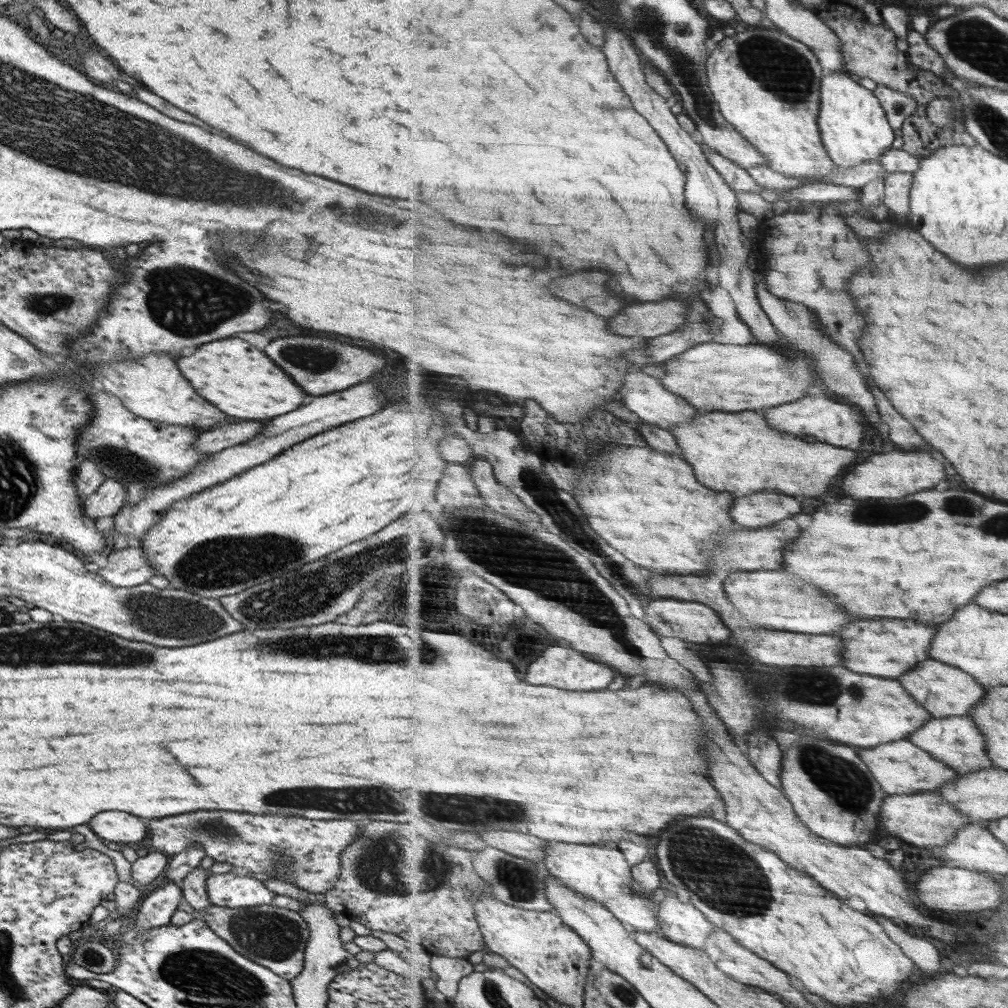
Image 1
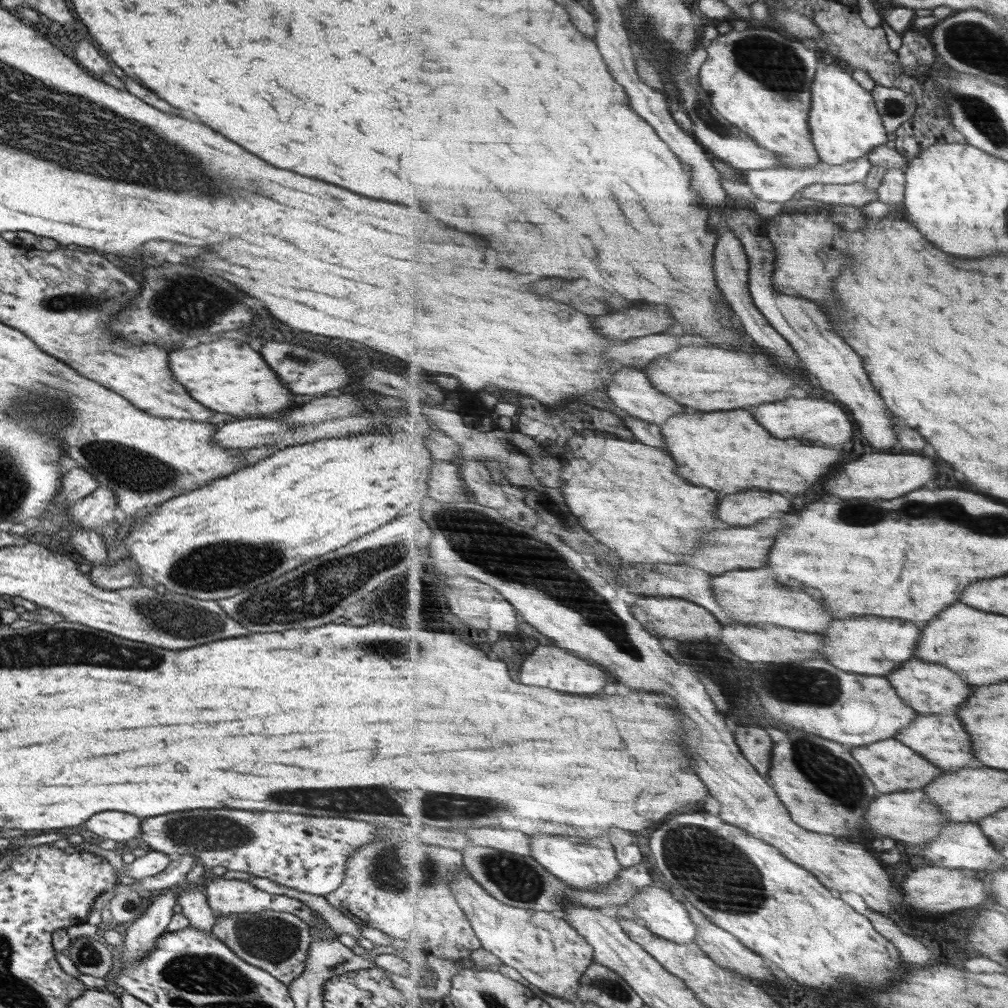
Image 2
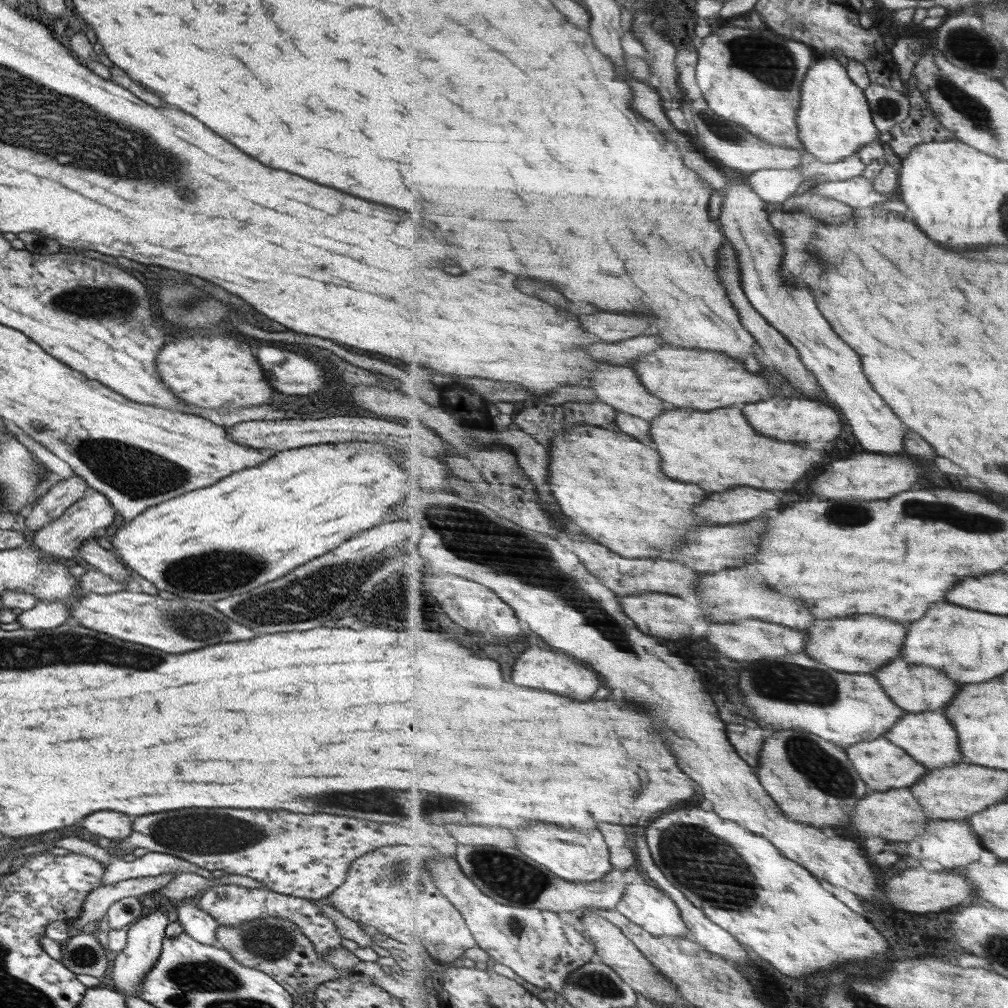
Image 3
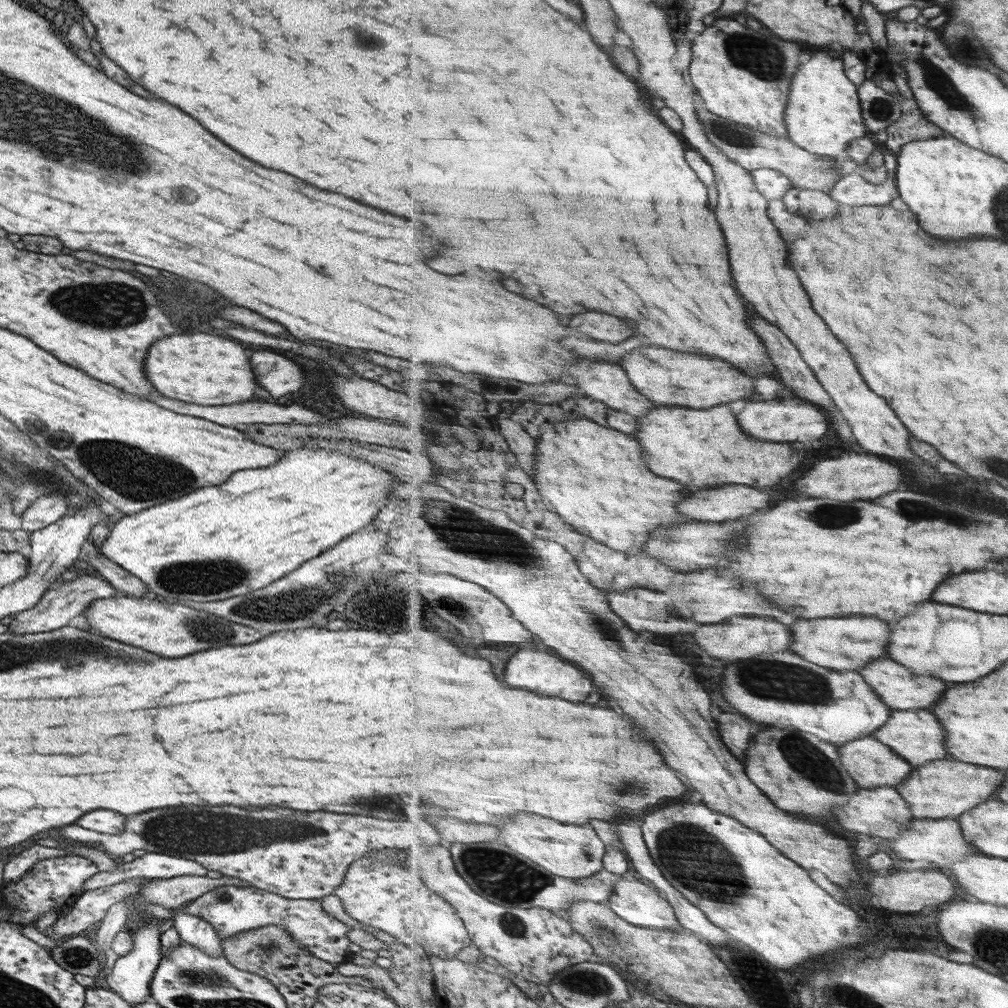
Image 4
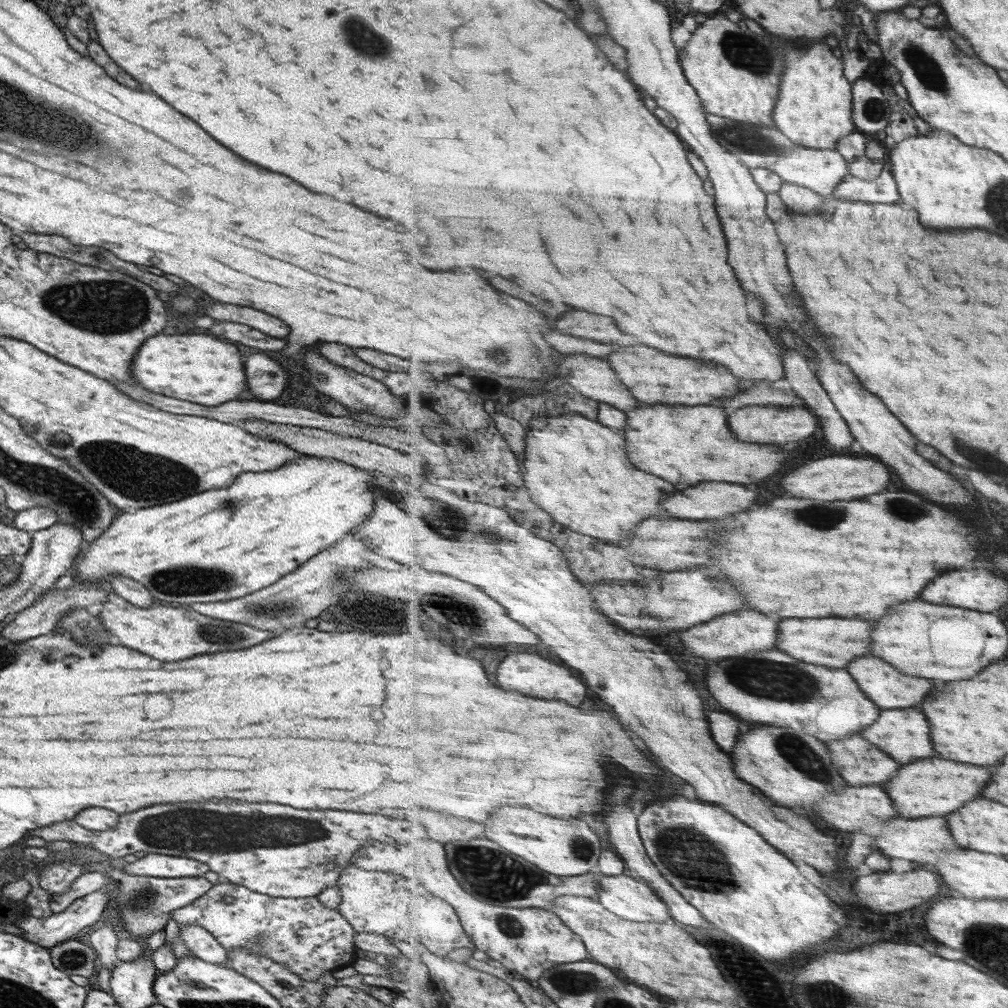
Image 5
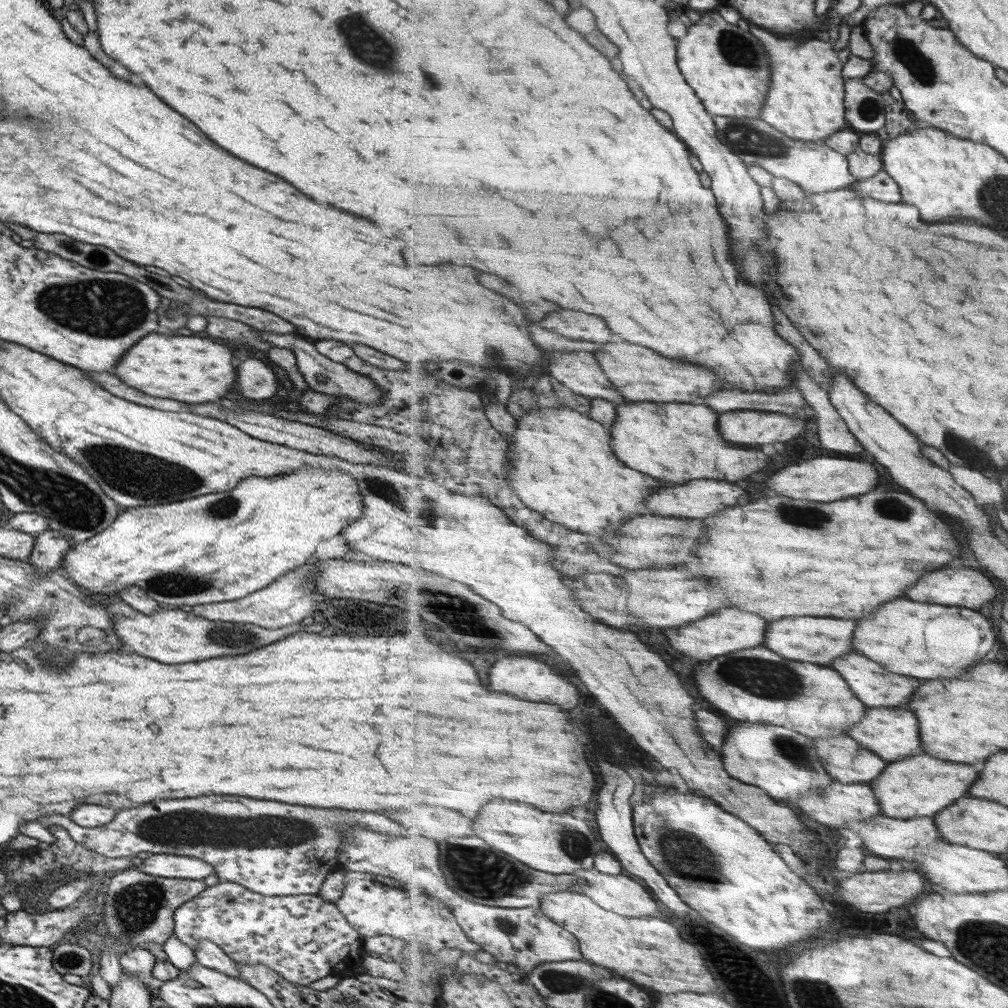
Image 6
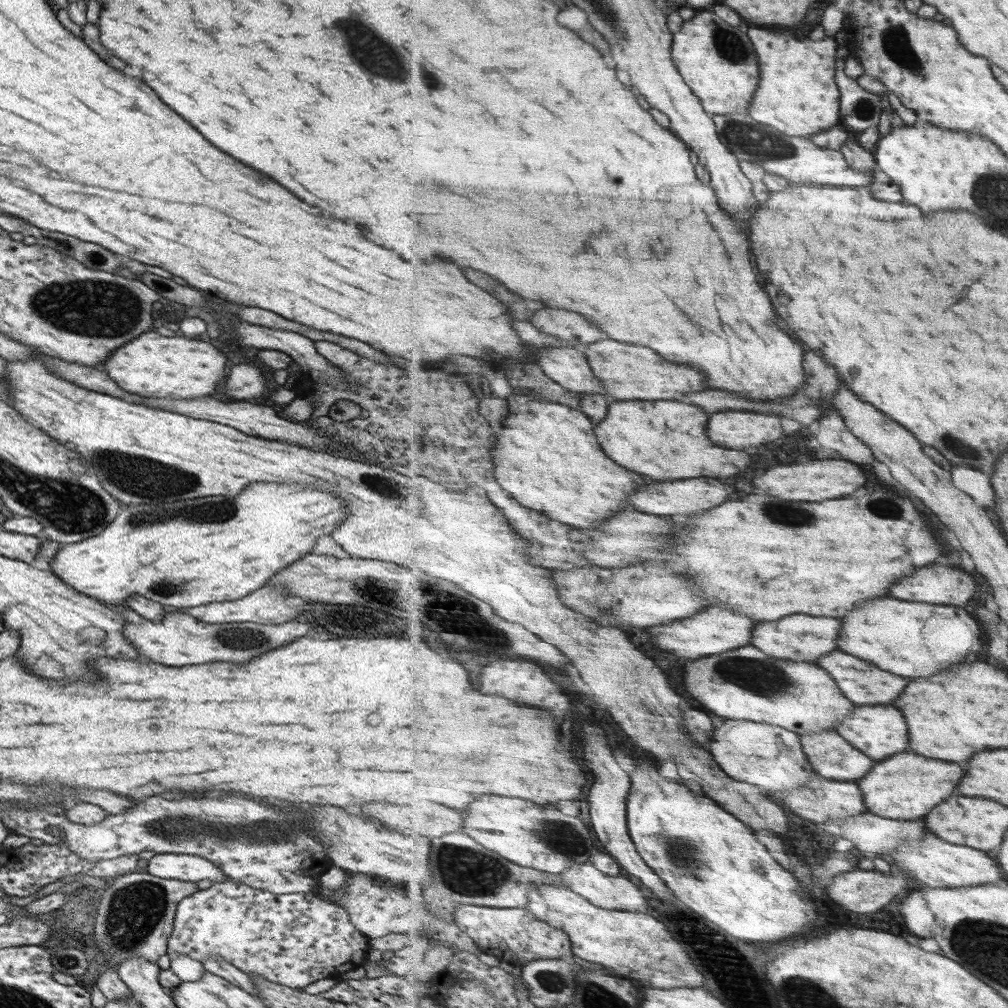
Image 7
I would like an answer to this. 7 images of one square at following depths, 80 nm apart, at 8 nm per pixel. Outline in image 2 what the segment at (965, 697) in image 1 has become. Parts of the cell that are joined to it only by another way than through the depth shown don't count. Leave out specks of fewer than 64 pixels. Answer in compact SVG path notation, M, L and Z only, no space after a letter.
M913 660L905 662L901 670L895 670L887 677L897 690L897 694L904 698L904 701L918 710L919 714L941 714L941 712L957 712L973 694L973 686L965 682L957 672L953 672L947 666L939 666L933 662Z

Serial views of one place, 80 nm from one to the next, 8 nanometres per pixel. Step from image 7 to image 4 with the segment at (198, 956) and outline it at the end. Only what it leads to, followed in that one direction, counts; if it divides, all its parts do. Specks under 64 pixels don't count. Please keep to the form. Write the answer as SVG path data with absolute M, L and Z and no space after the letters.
M219 886L213 890L209 890L206 894L199 896L199 898L191 901L189 904L176 910L177 914L183 912L183 914L189 914L189 916L195 916L195 918L201 918L205 922L209 922L209 926L213 926L215 934L220 939L230 937L233 934L239 934L239 932L247 932L247 930L255 930L255 928L263 928L263 926L281 926L287 934L292 936L292 941L295 941L298 945L301 945L303 950L307 950L313 958L317 960L323 960L323 962L336 965L339 963L345 963L350 961L351 954L348 950L349 939L346 937L349 927L345 926L330 916L320 906L320 900L293 900L289 898L282 898L277 894L269 894L265 890L259 890L253 887L237 887L237 886Z

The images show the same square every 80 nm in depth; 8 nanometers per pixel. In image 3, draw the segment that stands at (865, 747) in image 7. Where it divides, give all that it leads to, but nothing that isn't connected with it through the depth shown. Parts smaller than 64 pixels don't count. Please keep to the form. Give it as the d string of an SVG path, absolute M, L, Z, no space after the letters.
M931 711L921 712L921 714L907 712L893 727L893 730L889 730L884 736L897 746L904 748L910 755L913 755L913 758L917 759L917 762L924 764L929 769L967 762L961 752L961 744L957 750L957 730L945 714Z

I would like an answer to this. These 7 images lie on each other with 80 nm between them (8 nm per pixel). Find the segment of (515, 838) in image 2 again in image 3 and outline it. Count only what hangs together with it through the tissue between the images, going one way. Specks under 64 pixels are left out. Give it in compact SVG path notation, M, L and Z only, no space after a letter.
M450 822L445 826L457 838L458 843L473 846L495 846L496 848L517 849L515 836L505 827L487 825L463 825Z

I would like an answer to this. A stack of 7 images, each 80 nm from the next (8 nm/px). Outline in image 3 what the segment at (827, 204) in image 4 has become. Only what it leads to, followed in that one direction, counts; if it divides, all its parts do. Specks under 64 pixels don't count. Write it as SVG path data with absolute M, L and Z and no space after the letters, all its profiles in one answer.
M806 191L799 196L793 195L782 206L787 212L811 214L816 221L821 218L831 224L841 224L851 220L851 212L854 212L853 207L812 191Z

